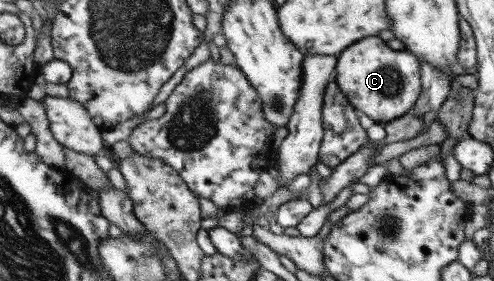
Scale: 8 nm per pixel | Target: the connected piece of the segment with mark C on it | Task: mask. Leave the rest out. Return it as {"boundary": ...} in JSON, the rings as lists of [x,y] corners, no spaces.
{"boundary":[[[379,36],[354,43],[337,57],[334,79],[349,98],[349,102],[375,123],[386,125],[404,116],[416,105],[423,92],[421,60],[413,53],[388,46]]]}

